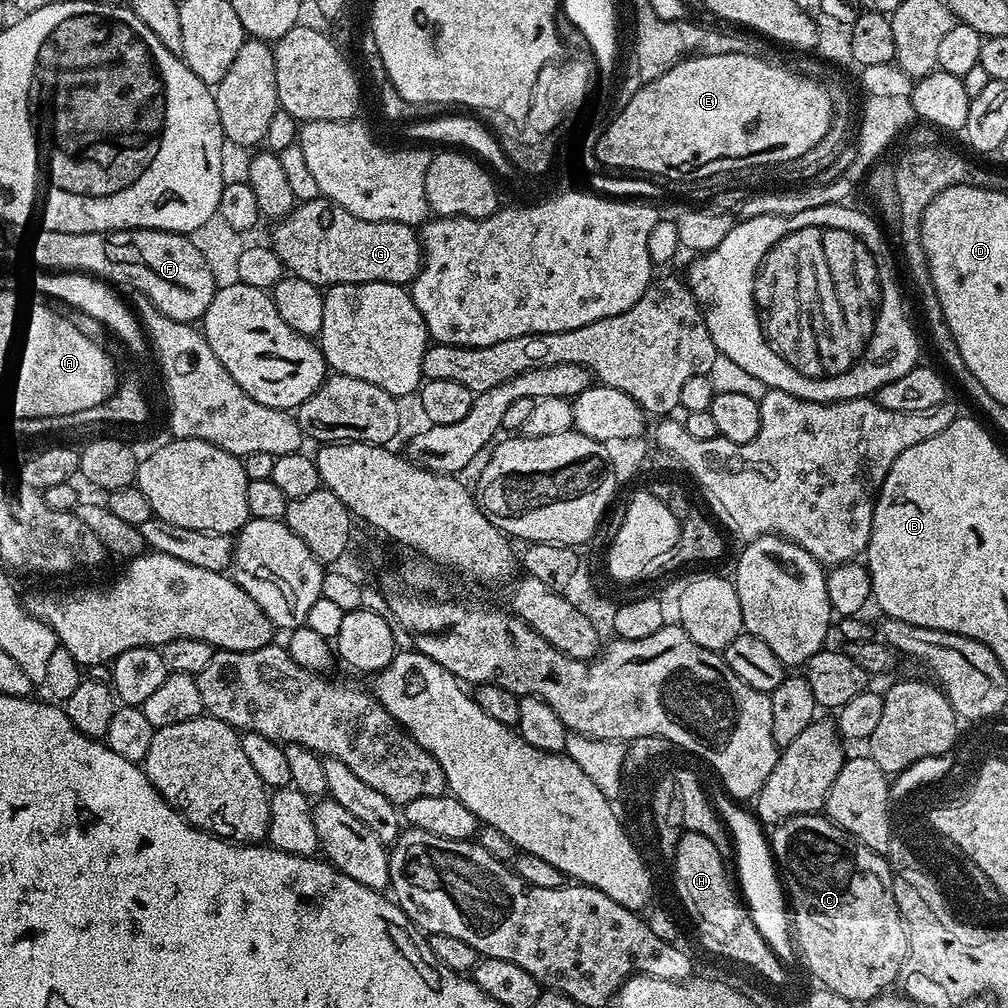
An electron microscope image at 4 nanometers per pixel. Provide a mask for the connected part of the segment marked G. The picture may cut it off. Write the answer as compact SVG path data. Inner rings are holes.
M317 198L315 200L305 200L297 203L296 209L293 210L284 219L275 221L272 232L272 240L270 239L270 246L278 254L280 261L284 263L285 269L291 275L302 278L306 282L315 284L317 286L331 286L333 284L365 284L366 282L386 282L387 284L402 284L405 286L411 285L412 280L420 272L424 263L424 250L420 246L420 238L417 229L410 224L403 224L402 222L374 222L373 220L363 220L354 214L350 214L350 210L346 210L342 206L338 206L333 200L326 200Z

